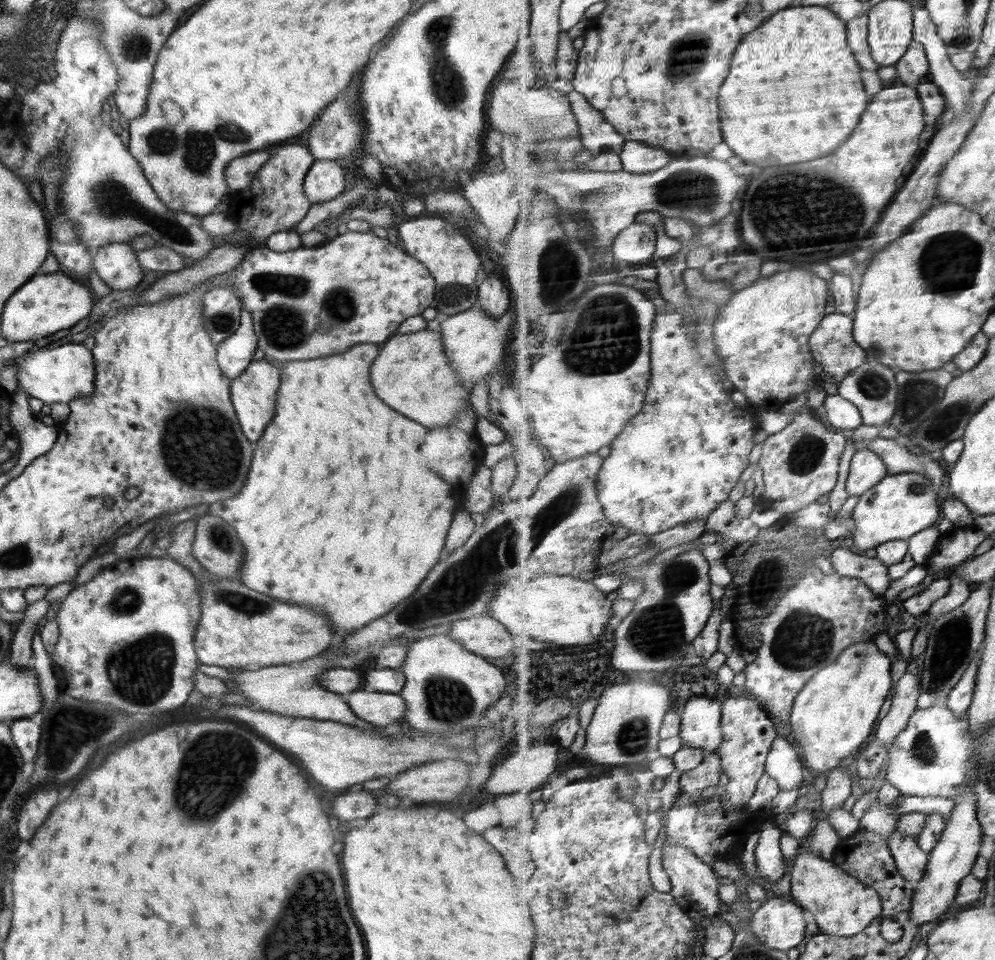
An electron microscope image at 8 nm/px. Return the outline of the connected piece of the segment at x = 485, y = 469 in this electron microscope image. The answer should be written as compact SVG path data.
M484 464L476 467L468 485L464 504L465 511L486 515L497 503L491 490L492 469Z

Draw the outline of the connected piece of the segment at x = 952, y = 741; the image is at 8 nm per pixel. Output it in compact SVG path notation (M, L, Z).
M936 705L927 709L920 709L912 717L908 728L890 746L890 763L887 781L901 794L910 796L945 796L957 798L961 790L970 779L968 769L971 766L973 752L977 748L977 738L971 731L971 716L959 717L948 705Z

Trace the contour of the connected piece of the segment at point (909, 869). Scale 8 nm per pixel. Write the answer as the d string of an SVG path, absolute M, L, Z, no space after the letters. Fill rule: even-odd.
M896 829L889 838L889 845L901 873L912 883L922 881L931 863L931 853L921 847L918 838L911 834L903 835Z

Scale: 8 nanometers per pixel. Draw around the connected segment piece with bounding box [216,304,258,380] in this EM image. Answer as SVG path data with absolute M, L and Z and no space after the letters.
M241 307L241 321L236 332L217 345L217 363L230 380L240 376L253 361L258 337L253 329L252 315Z

